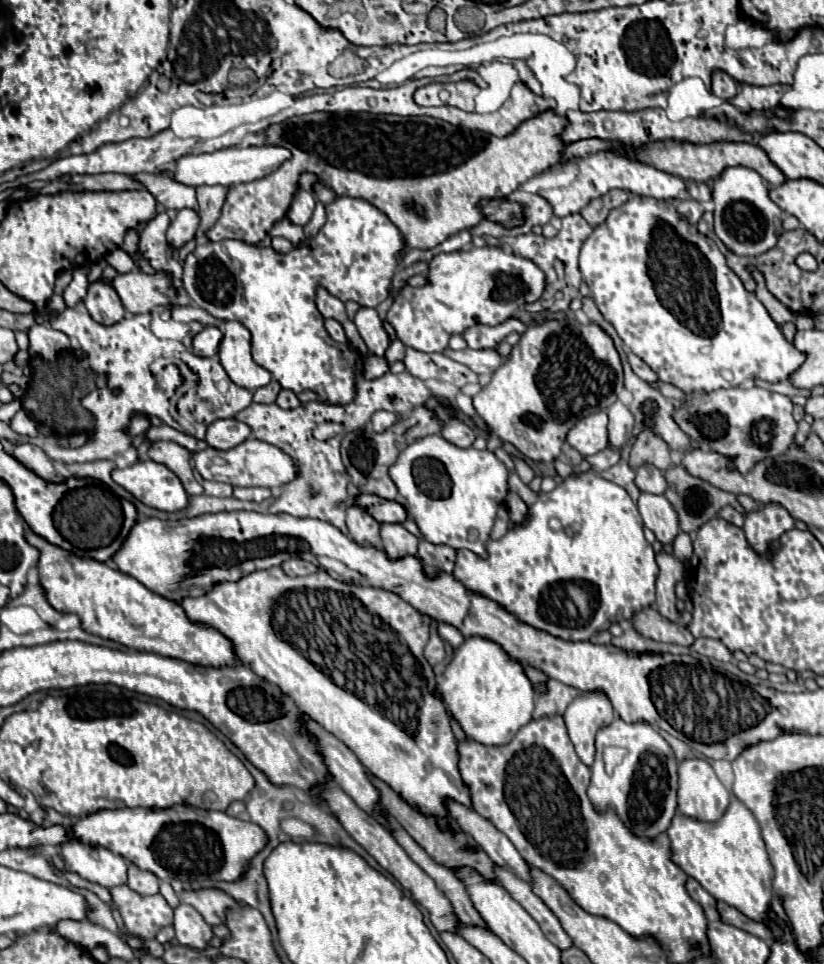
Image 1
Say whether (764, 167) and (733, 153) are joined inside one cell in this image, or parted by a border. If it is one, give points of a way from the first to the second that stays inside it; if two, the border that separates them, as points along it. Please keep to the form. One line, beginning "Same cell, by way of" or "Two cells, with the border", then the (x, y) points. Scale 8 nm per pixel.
Same cell, by way of (752, 157)

